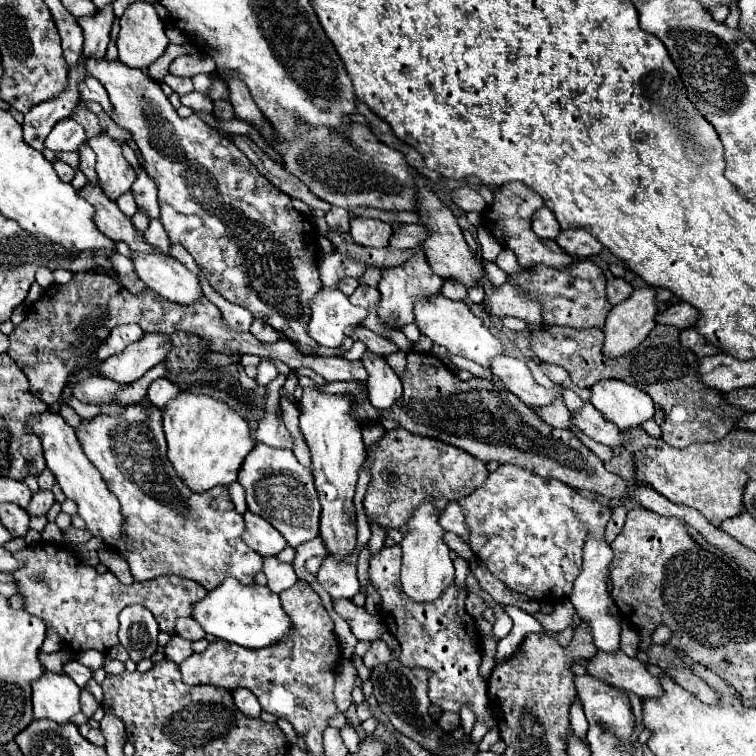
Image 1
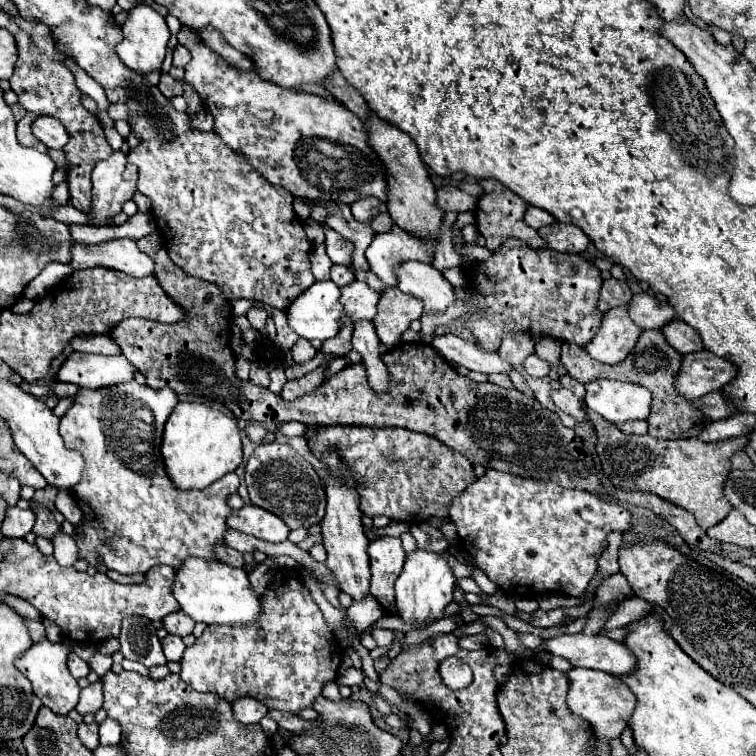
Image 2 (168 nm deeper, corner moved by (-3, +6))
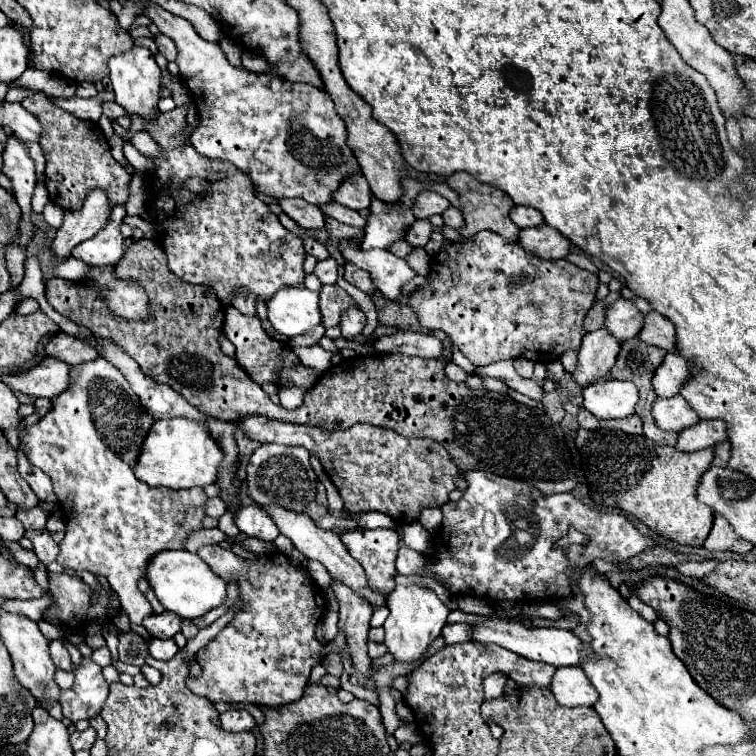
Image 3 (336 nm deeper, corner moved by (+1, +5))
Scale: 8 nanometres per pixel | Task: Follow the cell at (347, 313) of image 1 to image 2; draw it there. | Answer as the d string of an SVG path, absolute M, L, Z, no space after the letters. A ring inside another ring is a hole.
M314 282L288 306L288 326L306 340L318 338L324 342L334 338L340 330L338 318L342 316L338 298L340 288L334 282Z

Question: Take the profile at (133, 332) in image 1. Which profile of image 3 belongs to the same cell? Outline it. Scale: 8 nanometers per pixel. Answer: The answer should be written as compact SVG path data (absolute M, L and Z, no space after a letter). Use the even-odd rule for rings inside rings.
M56 333L48 343L46 343L46 353L50 357L62 359L70 365L80 365L86 361L92 361L98 355L98 351L94 351L94 347L90 347L86 341L66 335L66 333Z

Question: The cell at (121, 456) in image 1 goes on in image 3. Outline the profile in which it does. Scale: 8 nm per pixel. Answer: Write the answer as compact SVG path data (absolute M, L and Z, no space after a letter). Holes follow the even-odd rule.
M98 357L74 367L72 375L76 377L70 389L54 397L52 411L44 415L36 425L32 425L24 435L24 441L30 449L30 461L46 475L50 475L54 493L58 495L62 515L66 519L66 537L60 543L60 553L56 561L62 567L70 567L74 571L86 569L94 575L104 575L110 587L118 593L122 611L130 617L130 623L142 625L144 617L152 615L152 607L148 605L146 597L138 597L136 581L146 575L148 563L156 553L168 549L184 549L188 535L204 529L202 521L206 517L204 505L208 497L204 489L154 489L136 479L132 469L138 463L142 443L154 419L144 411L138 395L132 393L130 383L112 363Z

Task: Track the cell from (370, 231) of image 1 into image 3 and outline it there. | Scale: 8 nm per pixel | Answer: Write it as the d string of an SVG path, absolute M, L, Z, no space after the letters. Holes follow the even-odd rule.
M354 175L352 179L346 179L340 185L340 189L336 191L336 195L332 195L332 197L336 203L342 203L348 209L362 211L362 209L370 207L372 193L370 193L368 181L362 175Z

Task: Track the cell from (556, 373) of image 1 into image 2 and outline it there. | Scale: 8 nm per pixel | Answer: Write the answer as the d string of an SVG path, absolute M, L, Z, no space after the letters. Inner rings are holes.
M530 354L530 356L524 360L524 370L526 370L530 376L534 376L534 378L544 378L544 376L548 376L550 366L548 366L548 362L540 360L536 354Z

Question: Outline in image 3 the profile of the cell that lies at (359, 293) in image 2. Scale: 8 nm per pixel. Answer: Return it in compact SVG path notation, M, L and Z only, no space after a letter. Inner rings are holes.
M324 285L320 289L320 311L324 327L338 325L342 313L346 313L352 307L358 307L358 303L340 285Z

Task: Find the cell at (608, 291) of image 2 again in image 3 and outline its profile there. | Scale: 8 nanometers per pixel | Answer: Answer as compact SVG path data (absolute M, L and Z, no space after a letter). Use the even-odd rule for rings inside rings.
M598 299L594 303L594 307L586 313L586 319L584 319L584 329L586 331L596 331L598 327L604 325L604 311L608 309L608 305L604 303L604 299Z

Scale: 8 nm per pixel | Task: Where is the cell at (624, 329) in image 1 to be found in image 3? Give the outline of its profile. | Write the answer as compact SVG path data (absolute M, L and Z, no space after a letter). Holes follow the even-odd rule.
M598 329L586 333L582 347L578 351L578 369L572 373L574 381L582 387L604 377L616 363L620 353L620 339L608 335L608 331Z

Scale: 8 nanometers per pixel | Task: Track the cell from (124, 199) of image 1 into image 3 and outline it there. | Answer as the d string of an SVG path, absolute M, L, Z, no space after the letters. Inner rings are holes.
M116 205L112 209L110 223L92 239L76 245L72 249L72 257L84 261L90 267L116 267L116 263L124 255L124 237L118 231L118 225L122 223L126 215L124 205Z

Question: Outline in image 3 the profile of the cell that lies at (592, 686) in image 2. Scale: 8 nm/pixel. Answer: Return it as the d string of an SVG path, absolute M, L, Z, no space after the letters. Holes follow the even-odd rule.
M558 667L550 689L564 707L594 707L598 699L598 691L592 687L582 667Z

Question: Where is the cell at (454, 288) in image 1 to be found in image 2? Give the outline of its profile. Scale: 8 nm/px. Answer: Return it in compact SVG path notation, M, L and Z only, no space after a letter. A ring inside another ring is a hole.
M444 214L444 222L442 222L442 228L440 228L438 244L436 244L436 250L434 250L434 264L432 264L440 272L460 264L460 254L454 250L454 244L452 244L454 220L456 220L456 216Z

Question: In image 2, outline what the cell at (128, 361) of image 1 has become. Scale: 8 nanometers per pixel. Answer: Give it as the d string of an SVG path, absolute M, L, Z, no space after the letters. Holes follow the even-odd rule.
M72 352L56 374L56 382L76 384L80 388L102 388L110 384L130 382L136 368L120 356L100 356L100 354L82 354Z

